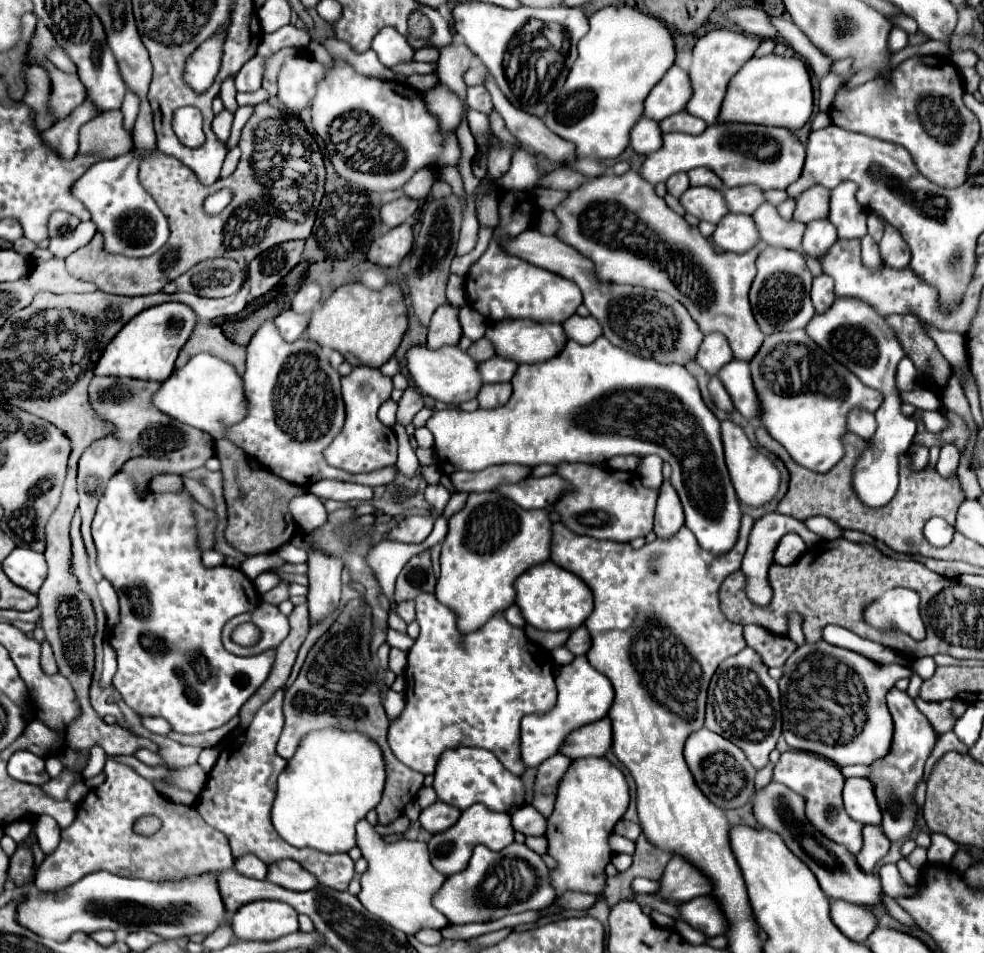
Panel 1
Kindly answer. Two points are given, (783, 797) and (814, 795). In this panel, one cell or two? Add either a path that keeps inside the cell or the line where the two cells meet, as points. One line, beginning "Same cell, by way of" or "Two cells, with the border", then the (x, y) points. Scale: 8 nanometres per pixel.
Two cells, with the border (773, 780), (786, 785), (789, 789), (794, 789), (795, 793), (802, 795), (806, 801), (807, 819), (825, 837), (840, 844)

